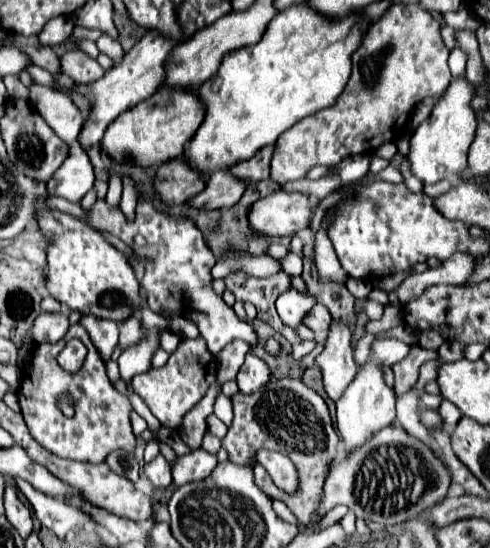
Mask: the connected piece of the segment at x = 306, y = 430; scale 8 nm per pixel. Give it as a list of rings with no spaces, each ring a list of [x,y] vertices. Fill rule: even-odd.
[[[282,378],[274,386],[266,384],[254,394],[242,394],[238,392],[232,396],[234,406],[234,422],[228,430],[226,438],[222,440],[222,446],[228,450],[230,460],[244,464],[256,454],[256,450],[278,450],[286,454],[296,470],[298,470],[298,492],[284,494],[276,488],[270,474],[266,470],[260,470],[260,466],[254,468],[256,484],[262,492],[266,492],[272,500],[282,500],[298,518],[298,522],[308,524],[310,516],[314,516],[318,508],[318,496],[322,492],[322,482],[326,478],[326,466],[338,456],[338,434],[332,426],[330,412],[326,402],[320,394],[316,394],[312,388],[304,386],[300,380],[294,378]]]

